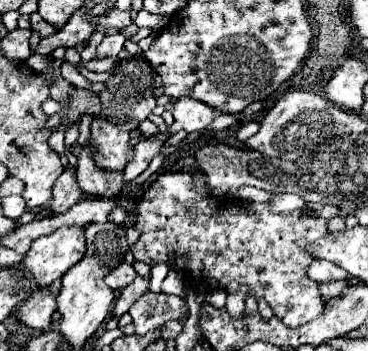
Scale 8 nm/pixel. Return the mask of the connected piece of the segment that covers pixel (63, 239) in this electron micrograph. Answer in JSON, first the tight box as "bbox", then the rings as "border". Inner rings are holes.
{"bbox":[19,227,83,287],"border":[[[65,227],[53,231],[51,235],[35,239],[19,265],[35,277],[39,287],[47,287],[55,279],[61,279],[67,273],[67,269],[73,267],[83,255],[83,229]]]}

